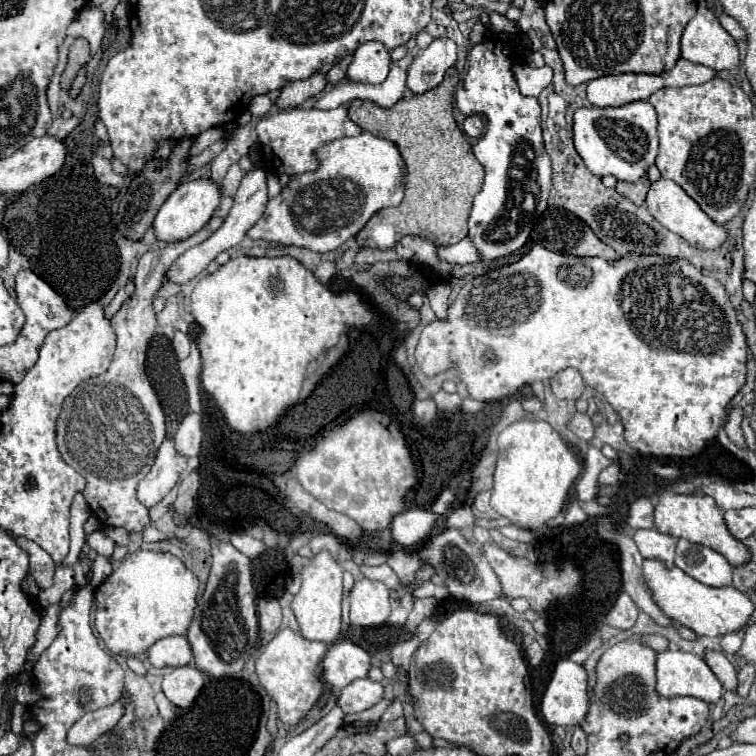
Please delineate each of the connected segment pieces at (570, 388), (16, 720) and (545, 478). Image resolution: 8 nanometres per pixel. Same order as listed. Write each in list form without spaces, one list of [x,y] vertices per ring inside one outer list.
[[[565,368],[557,376],[551,378],[551,390],[561,400],[577,400],[585,390],[585,382],[579,370]]]
[[[15,704],[13,718],[11,718],[11,730],[17,734],[23,734],[23,712],[25,712],[25,708],[21,704]]]
[[[523,418],[499,434],[499,458],[491,506],[499,516],[509,518],[521,528],[543,526],[561,512],[569,488],[579,474],[581,464],[559,432],[545,420]]]

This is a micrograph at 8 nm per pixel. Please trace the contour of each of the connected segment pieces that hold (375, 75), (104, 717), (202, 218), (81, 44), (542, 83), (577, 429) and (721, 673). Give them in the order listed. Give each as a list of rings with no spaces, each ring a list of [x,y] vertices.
[[[365,42],[355,50],[347,76],[353,82],[379,84],[387,78],[389,68],[391,68],[389,50],[381,42]]]
[[[117,700],[111,706],[87,712],[85,716],[81,716],[67,732],[67,742],[71,746],[87,746],[95,740],[99,740],[103,734],[107,734],[109,730],[113,730],[119,722],[123,714],[123,704],[121,700]]]
[[[197,178],[197,180],[183,182],[173,190],[173,194],[159,208],[159,212],[153,220],[153,230],[155,230],[157,238],[163,242],[185,240],[189,236],[193,236],[195,232],[199,232],[211,220],[211,216],[219,208],[219,204],[221,204],[221,186],[215,184],[213,180]]]
[[[77,38],[71,46],[69,46],[69,62],[67,62],[67,68],[63,72],[63,78],[61,78],[61,88],[63,90],[69,90],[71,86],[71,80],[75,78],[77,70],[89,62],[89,44],[85,38]]]
[[[513,62],[511,70],[515,74],[515,80],[517,80],[523,96],[535,96],[537,98],[541,94],[541,90],[551,84],[551,78],[553,78],[553,70],[549,66],[533,68],[533,66],[523,64],[523,62]]]
[[[579,412],[571,418],[569,430],[573,430],[577,434],[577,438],[585,440],[585,442],[589,442],[593,438],[593,434],[595,434],[595,426],[593,426],[591,418],[587,414],[579,414]]]
[[[705,650],[705,662],[717,676],[717,680],[723,684],[725,690],[735,690],[737,686],[737,672],[733,664],[727,660],[727,656],[719,650]]]

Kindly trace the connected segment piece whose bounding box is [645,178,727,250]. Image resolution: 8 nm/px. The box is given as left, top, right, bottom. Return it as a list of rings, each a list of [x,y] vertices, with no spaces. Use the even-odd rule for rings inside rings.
[[[657,180],[651,184],[649,188],[649,194],[647,194],[647,210],[665,226],[669,228],[671,232],[675,232],[677,236],[685,238],[691,246],[695,248],[703,248],[703,250],[715,250],[715,248],[721,248],[725,242],[727,242],[727,228],[713,222],[709,214],[705,214],[701,210],[701,206],[691,198],[687,196],[687,192],[677,186],[673,180]]]

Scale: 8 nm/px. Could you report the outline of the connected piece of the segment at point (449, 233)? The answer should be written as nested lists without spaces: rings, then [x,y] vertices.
[[[451,68],[437,88],[419,96],[401,98],[393,108],[379,108],[365,100],[353,100],[349,104],[349,118],[361,126],[361,130],[397,144],[407,166],[403,202],[371,216],[355,236],[361,248],[379,248],[381,238],[389,230],[395,240],[405,234],[417,234],[435,246],[449,246],[467,236],[471,202],[483,186],[483,166],[475,160],[471,144],[453,118],[453,94],[457,84],[459,72]]]

